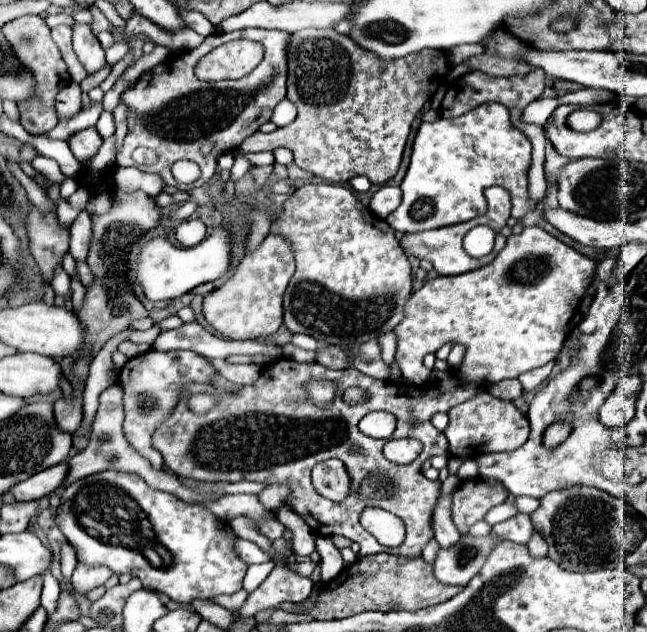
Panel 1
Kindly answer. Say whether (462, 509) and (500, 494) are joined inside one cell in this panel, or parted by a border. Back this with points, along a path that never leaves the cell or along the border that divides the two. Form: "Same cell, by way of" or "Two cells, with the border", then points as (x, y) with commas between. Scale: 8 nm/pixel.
Same cell, by way of (475, 496)

